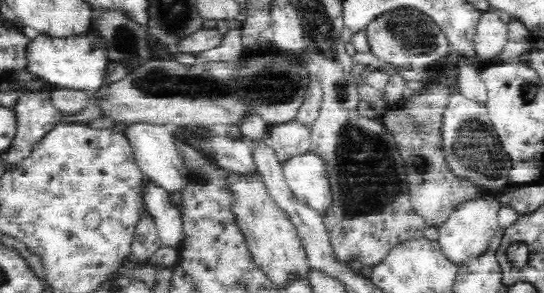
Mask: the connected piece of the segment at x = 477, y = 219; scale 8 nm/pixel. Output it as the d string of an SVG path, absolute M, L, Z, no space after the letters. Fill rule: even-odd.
M482 196L462 202L450 212L449 217L439 226L438 242L448 258L458 265L470 257L478 256L487 250L490 239L499 228L498 216L502 204L496 196Z

